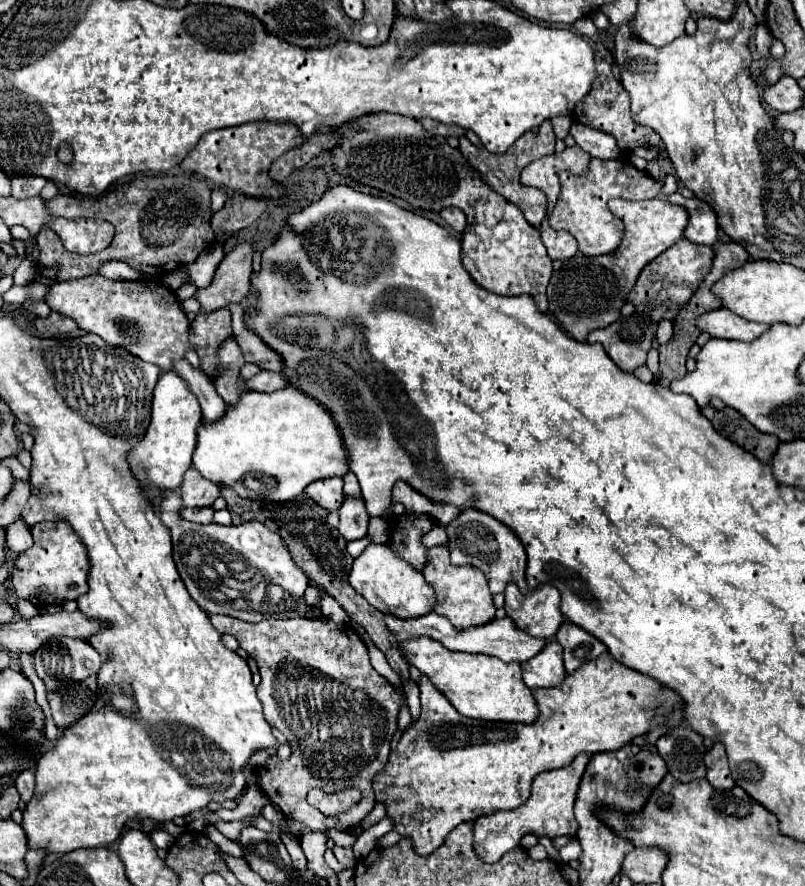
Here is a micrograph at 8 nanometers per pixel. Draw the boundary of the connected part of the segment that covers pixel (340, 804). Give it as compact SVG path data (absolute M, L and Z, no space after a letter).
M311 789L307 797L309 805L319 809L323 815L339 815L349 811L353 805L361 801L361 791L343 789L337 793L325 793L323 789Z

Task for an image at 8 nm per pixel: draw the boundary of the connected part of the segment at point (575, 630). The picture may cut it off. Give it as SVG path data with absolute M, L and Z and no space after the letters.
M565 621L557 635L555 641L563 647L563 659L565 659L565 669L571 675L575 669L579 669L581 665L597 659L601 653L607 651L607 647L597 641L593 635L589 635L585 629Z

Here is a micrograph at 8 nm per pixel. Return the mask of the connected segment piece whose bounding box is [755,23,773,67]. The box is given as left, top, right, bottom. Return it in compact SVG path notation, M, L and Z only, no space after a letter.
M761 23L757 25L757 31L755 31L755 43L757 43L757 51L761 53L761 67L763 67L763 59L769 55L769 43L773 41L773 35L769 33L767 25Z

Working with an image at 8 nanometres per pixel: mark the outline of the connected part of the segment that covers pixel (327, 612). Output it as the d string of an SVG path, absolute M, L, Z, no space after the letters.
M321 593L321 603L319 603L321 611L323 611L323 617L329 617L333 621L339 621L339 623L349 623L349 615L347 611L329 595L329 593Z

